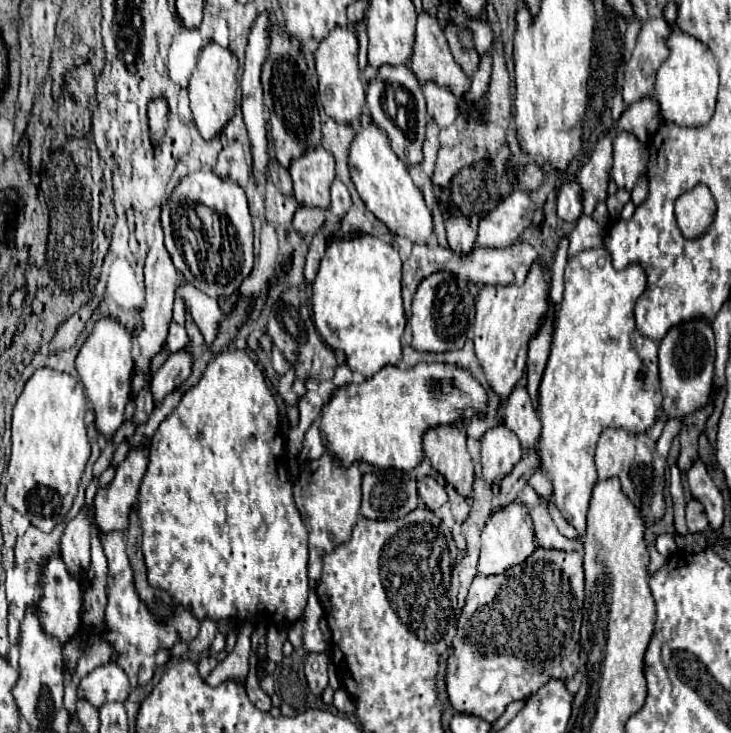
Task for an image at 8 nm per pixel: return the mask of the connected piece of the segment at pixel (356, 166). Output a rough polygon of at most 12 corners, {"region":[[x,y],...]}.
{"region":[[361,119],[349,173],[379,221],[427,241],[433,213],[387,133]]}

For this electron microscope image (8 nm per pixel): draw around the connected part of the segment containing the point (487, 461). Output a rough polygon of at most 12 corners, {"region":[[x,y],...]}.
{"region":[[505,425],[487,431],[479,449],[483,483],[499,487],[521,459]]}

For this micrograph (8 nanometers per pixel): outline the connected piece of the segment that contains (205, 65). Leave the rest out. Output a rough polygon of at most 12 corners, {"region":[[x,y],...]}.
{"region":[[209,43],[189,79],[203,139],[237,109],[237,57]]}

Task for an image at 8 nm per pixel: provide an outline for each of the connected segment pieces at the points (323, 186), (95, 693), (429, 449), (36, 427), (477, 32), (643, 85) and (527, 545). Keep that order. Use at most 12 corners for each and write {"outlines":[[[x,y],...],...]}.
{"outlines":[[[315,147],[291,161],[299,205],[329,207],[335,161]],[[105,663],[79,681],[77,697],[101,707],[125,701],[129,679]],[[433,427],[423,447],[433,469],[471,497],[475,471],[463,431]],[[37,369],[13,407],[7,503],[63,523],[91,455],[83,385]],[[469,21],[479,57],[491,49],[491,27],[481,21]],[[665,19],[645,21],[625,69],[627,105],[653,91]],[[521,503],[495,511],[481,533],[479,575],[497,575],[537,549]]]}

